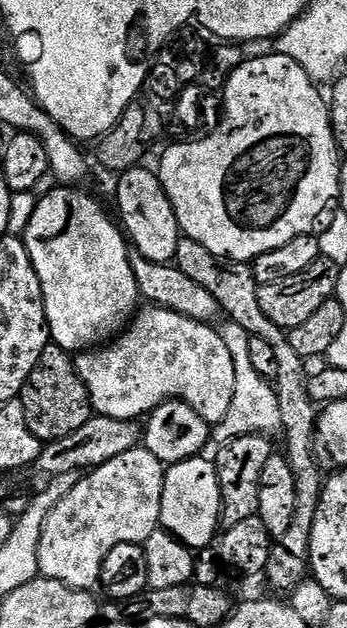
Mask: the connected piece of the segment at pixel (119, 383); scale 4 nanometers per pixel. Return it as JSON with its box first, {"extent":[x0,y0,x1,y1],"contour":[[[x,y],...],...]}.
{"extent":[74,308,233,426],"contour":[[[140,308],[110,343],[74,358],[75,370],[89,391],[92,410],[100,417],[133,421],[146,418],[167,401],[184,401],[208,426],[219,425],[225,419],[225,411],[229,411],[229,403],[233,403],[233,358],[225,347],[225,339],[210,324],[194,321],[173,310],[145,308]]]}

